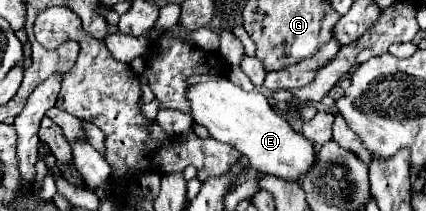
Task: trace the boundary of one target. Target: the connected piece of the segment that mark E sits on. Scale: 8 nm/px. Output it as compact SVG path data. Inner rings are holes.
M194 74L186 78L186 98L194 122L208 128L210 136L218 142L234 146L250 160L250 166L262 174L272 174L284 180L300 180L310 164L314 164L314 144L302 134L296 134L284 116L270 108L268 98L258 90L242 90L226 76Z

